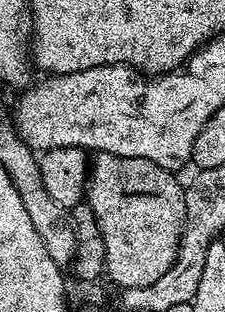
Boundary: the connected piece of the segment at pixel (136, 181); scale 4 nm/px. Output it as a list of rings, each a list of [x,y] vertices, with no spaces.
[[[101,152],[95,159],[91,161],[87,177],[86,203],[92,209],[102,234],[107,279],[112,279],[122,290],[150,286],[158,282],[158,278],[162,278],[170,266],[174,266],[176,255],[180,253],[186,222],[184,188],[172,177],[175,175],[169,169],[146,158],[122,158]]]

